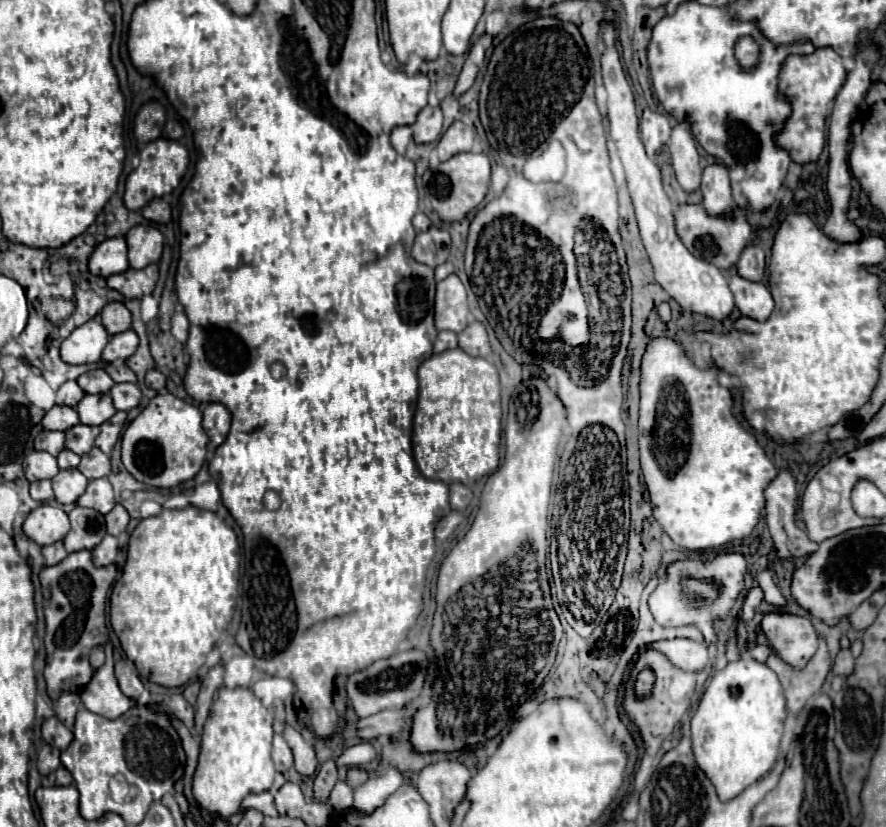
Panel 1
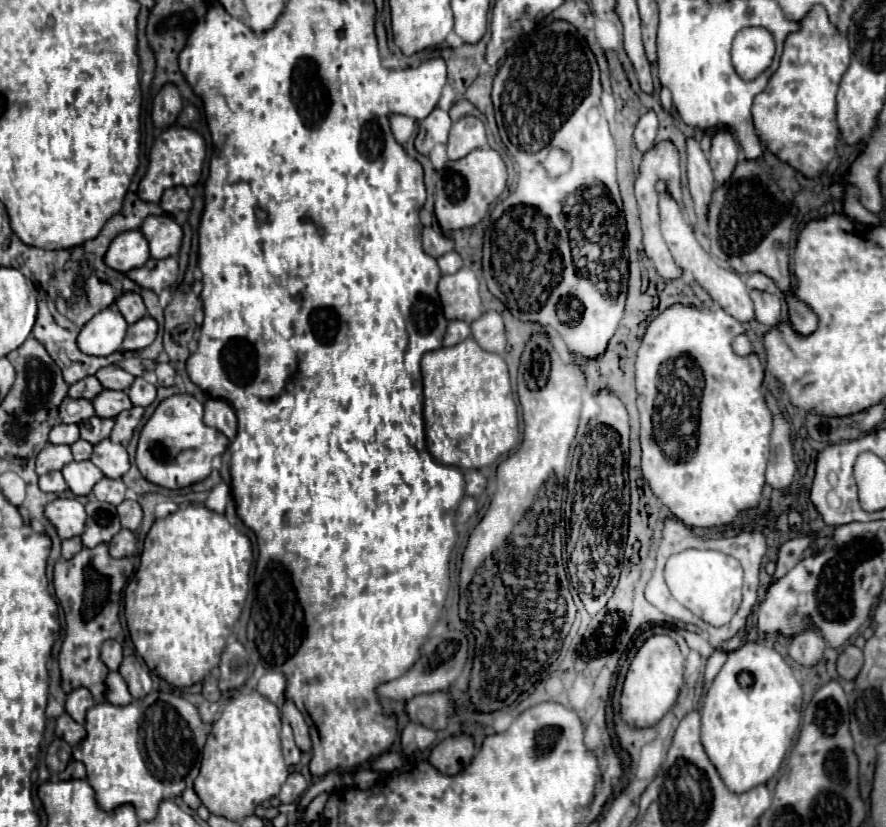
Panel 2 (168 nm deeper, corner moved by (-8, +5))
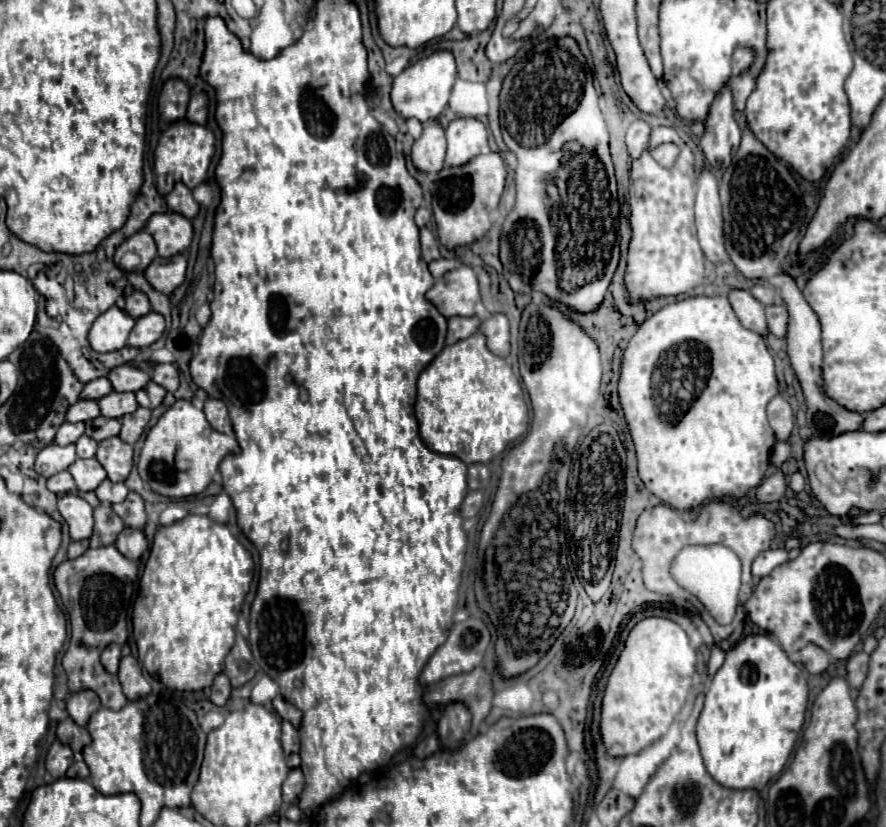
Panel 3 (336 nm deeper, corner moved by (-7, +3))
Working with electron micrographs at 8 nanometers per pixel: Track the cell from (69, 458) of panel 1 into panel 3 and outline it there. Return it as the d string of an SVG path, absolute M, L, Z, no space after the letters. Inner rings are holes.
M81 436L81 440L77 440L75 446L77 446L77 456L79 456L79 458L93 458L95 452L97 452L99 442L95 442L95 440L89 438L89 436Z

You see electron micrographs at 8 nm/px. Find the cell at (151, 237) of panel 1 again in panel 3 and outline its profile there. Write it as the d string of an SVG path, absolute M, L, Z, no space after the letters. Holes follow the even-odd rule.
M163 212L151 216L145 230L155 238L161 258L171 258L183 254L193 238L191 222L177 212Z

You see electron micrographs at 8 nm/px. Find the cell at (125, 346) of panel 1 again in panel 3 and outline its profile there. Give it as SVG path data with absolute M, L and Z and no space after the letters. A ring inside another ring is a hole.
M149 312L137 318L137 324L129 336L129 346L135 346L135 348L151 346L155 340L161 338L163 332L165 332L163 316L159 312Z

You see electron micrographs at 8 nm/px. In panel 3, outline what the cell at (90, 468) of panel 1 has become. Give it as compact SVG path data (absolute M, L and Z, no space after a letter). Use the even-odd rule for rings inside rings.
M119 436L99 442L97 460L107 470L107 478L113 482L125 482L133 468L133 448Z

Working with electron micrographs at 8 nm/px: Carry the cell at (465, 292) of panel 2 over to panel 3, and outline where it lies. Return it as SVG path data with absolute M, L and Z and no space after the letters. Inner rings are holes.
M461 264L459 268L447 272L435 286L427 292L427 300L445 316L473 316L475 304L481 300L479 282L475 272Z

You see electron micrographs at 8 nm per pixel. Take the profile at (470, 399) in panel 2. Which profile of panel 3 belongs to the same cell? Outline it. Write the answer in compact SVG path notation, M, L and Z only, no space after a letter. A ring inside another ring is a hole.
M481 332L445 346L425 372L421 372L417 388L415 418L419 436L433 452L457 456L465 464L487 464L509 442L519 440L527 432L529 414L521 396L521 384L509 362L487 348Z

